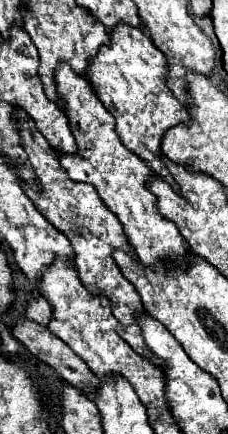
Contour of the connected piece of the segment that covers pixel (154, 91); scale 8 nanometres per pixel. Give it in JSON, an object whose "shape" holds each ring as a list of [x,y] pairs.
{"shape":[[[118,24],[110,32],[110,44],[102,46],[100,52],[90,60],[88,80],[92,82],[104,108],[116,118],[116,132],[122,144],[148,164],[160,158],[164,132],[178,124],[190,124],[192,120],[190,112],[166,86],[164,54],[142,30]]]}

